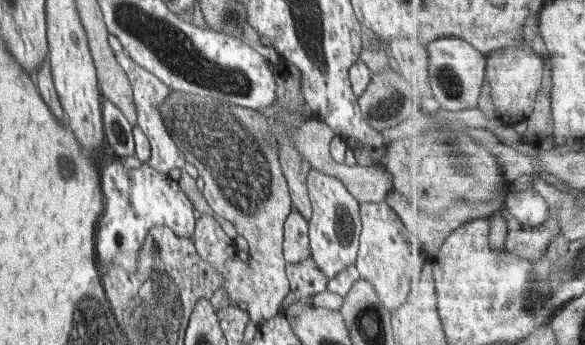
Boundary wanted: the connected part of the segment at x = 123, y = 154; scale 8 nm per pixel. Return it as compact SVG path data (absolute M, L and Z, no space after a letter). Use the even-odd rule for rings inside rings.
M103 100L101 106L103 106L101 113L105 132L104 142L108 143L122 159L135 156L133 126L112 102Z

